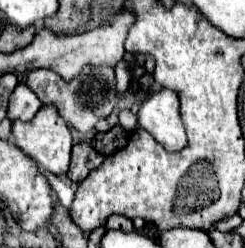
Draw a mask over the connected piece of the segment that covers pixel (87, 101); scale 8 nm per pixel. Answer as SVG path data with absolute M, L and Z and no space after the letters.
M96 67L94 71L82 71L72 81L64 81L58 73L50 69L34 69L26 77L26 85L38 95L38 99L44 105L54 105L60 113L60 117L80 133L90 131L100 119L106 119L112 109L118 103L118 91L116 91L116 77L114 67Z

